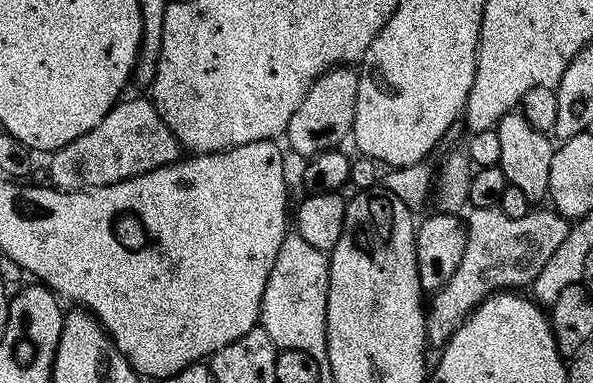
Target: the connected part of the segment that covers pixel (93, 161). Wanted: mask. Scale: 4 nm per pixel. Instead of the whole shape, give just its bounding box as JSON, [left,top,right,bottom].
[50,95,165,192]

